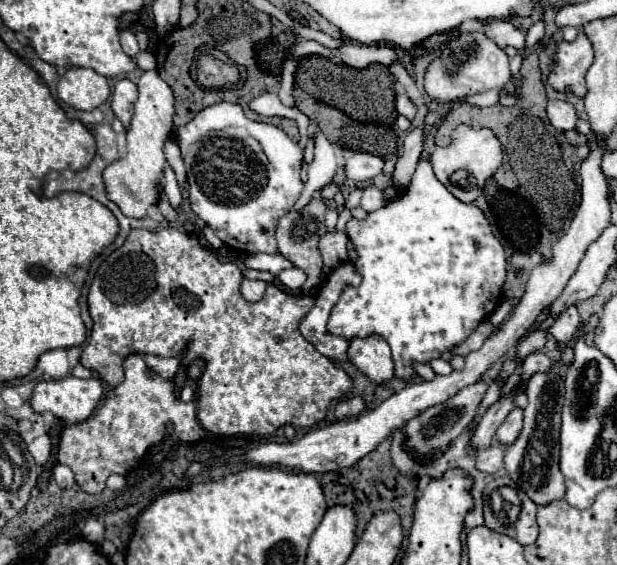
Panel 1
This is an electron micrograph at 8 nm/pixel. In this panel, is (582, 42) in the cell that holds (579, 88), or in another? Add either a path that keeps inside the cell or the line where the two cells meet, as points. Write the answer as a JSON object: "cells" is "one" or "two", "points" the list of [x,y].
{"cells":"one","points":[[567,73]]}

